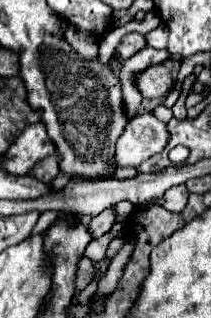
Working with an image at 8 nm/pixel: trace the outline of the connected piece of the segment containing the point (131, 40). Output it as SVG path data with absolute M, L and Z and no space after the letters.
M130 32L130 34L126 34L126 36L120 40L120 44L116 46L114 58L118 58L120 62L124 62L124 60L128 60L132 54L136 54L136 52L142 50L142 48L146 48L144 36L138 34L138 32Z

